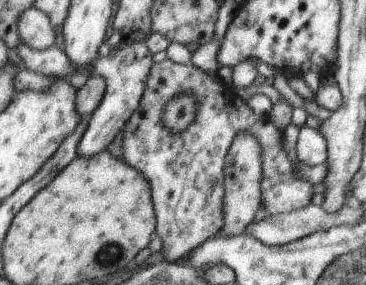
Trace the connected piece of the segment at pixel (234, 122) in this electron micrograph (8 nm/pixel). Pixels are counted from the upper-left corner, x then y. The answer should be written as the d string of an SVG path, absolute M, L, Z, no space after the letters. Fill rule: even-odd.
M165 59L162 62L153 62L150 73L146 79L144 94L140 99L138 109L133 112L131 119L126 123L127 131L122 135L123 161L134 170L138 171L150 185L153 209L156 215L157 227L155 234L162 239L162 253L164 260L169 263L185 262L187 256L200 247L206 239L210 239L222 231L224 227L224 166L226 155L231 147L234 137L238 133L250 133L262 143L262 181L261 202L262 207L269 215L276 213L292 212L312 203L314 196L313 187L308 181L294 177L294 167L282 147L283 133L276 129L270 121L269 115L260 117L235 94L232 85L226 84L220 76L215 79L193 64L178 64ZM178 93L194 95L198 103L196 119L186 127L182 133L170 133L162 123L164 105L174 99Z

